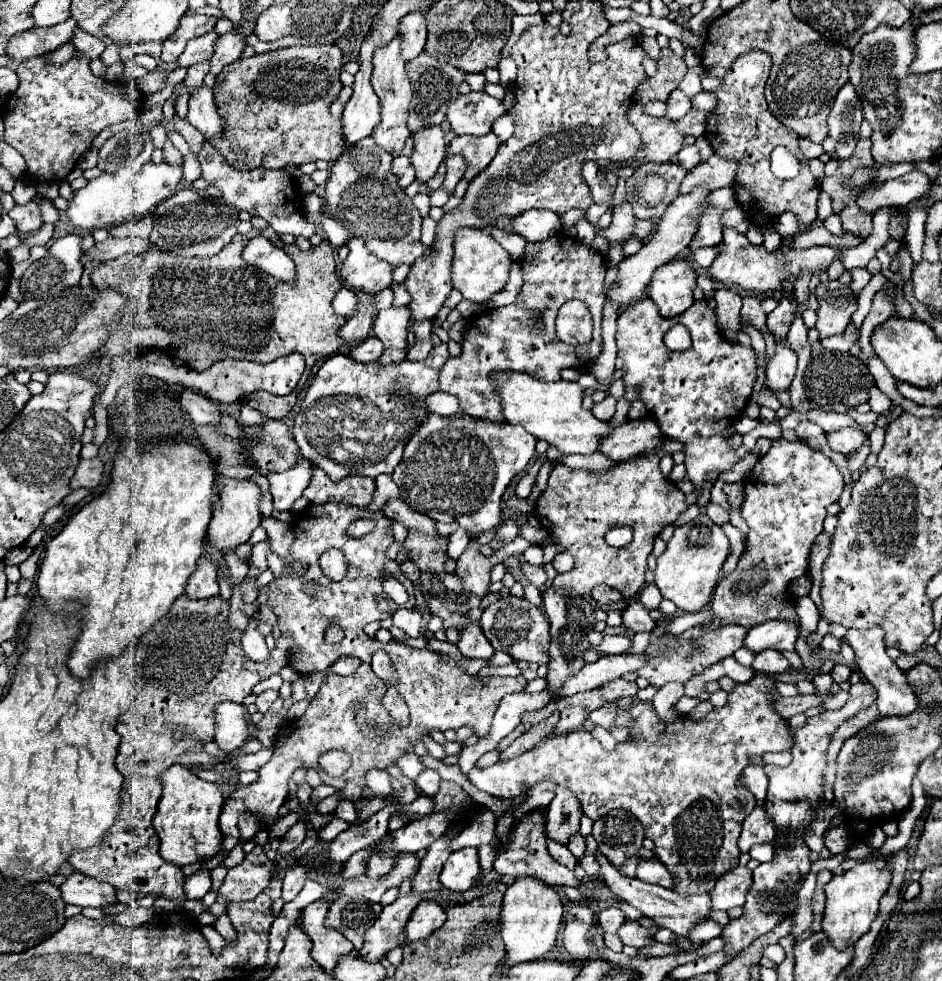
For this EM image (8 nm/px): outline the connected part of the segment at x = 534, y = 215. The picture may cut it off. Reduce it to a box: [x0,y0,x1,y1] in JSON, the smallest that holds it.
[513,211,559,241]

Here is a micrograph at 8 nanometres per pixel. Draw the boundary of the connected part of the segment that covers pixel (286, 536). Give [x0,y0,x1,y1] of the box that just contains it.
[261,517,293,559]

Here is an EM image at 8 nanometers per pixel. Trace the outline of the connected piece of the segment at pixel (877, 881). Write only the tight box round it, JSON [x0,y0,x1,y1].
[823,863,891,951]

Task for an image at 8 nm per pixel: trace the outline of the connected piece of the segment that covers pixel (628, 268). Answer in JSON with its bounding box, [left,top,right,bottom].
[609,187,709,307]

